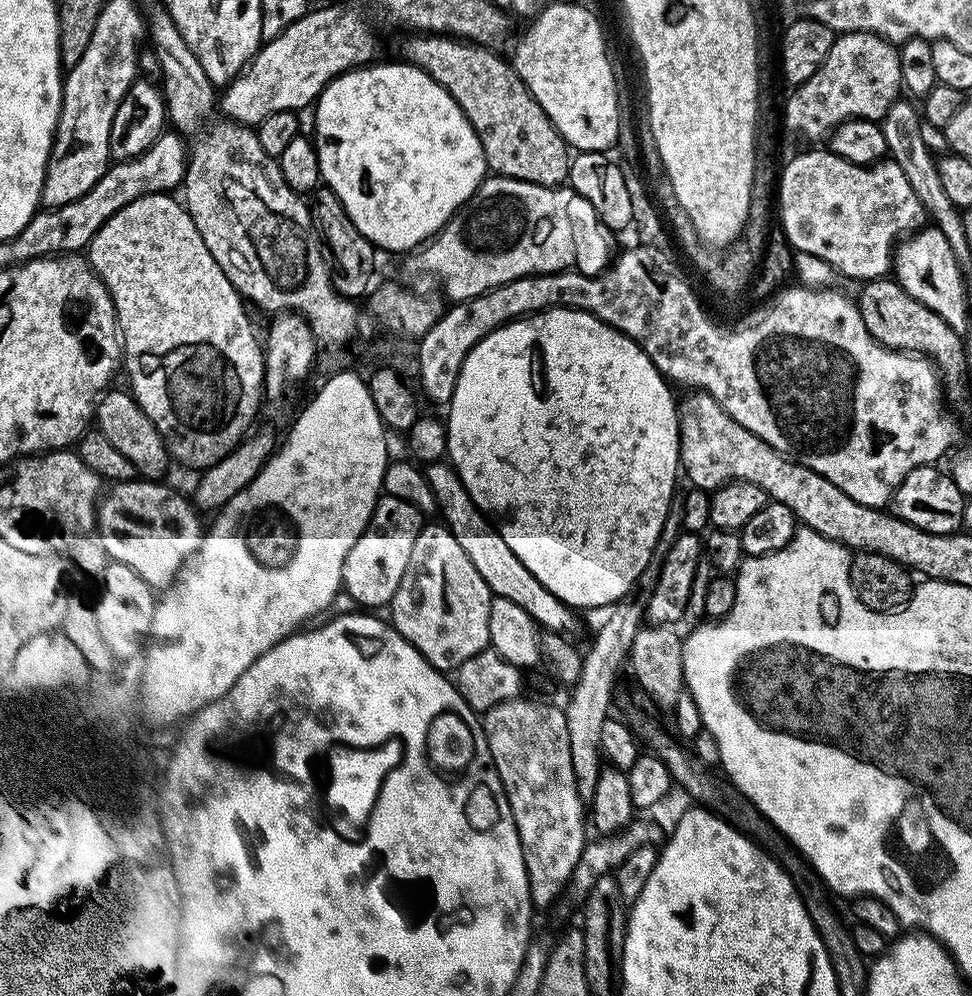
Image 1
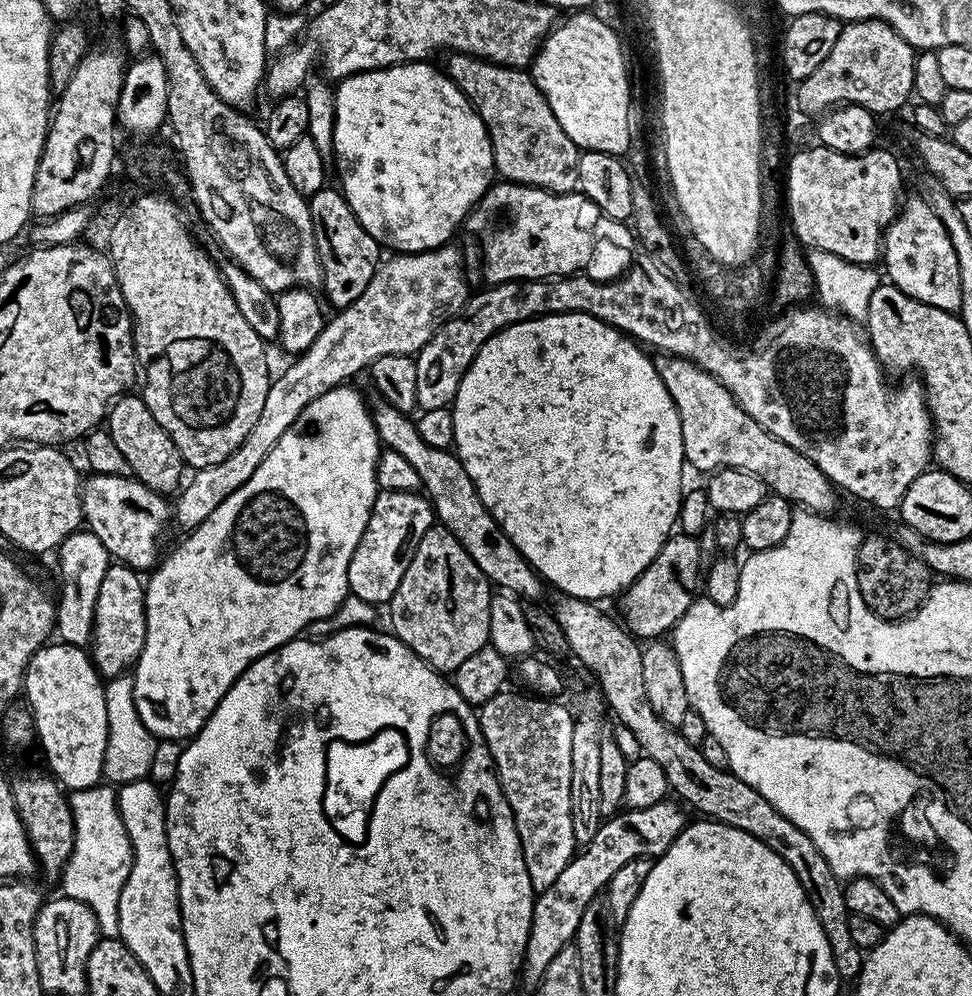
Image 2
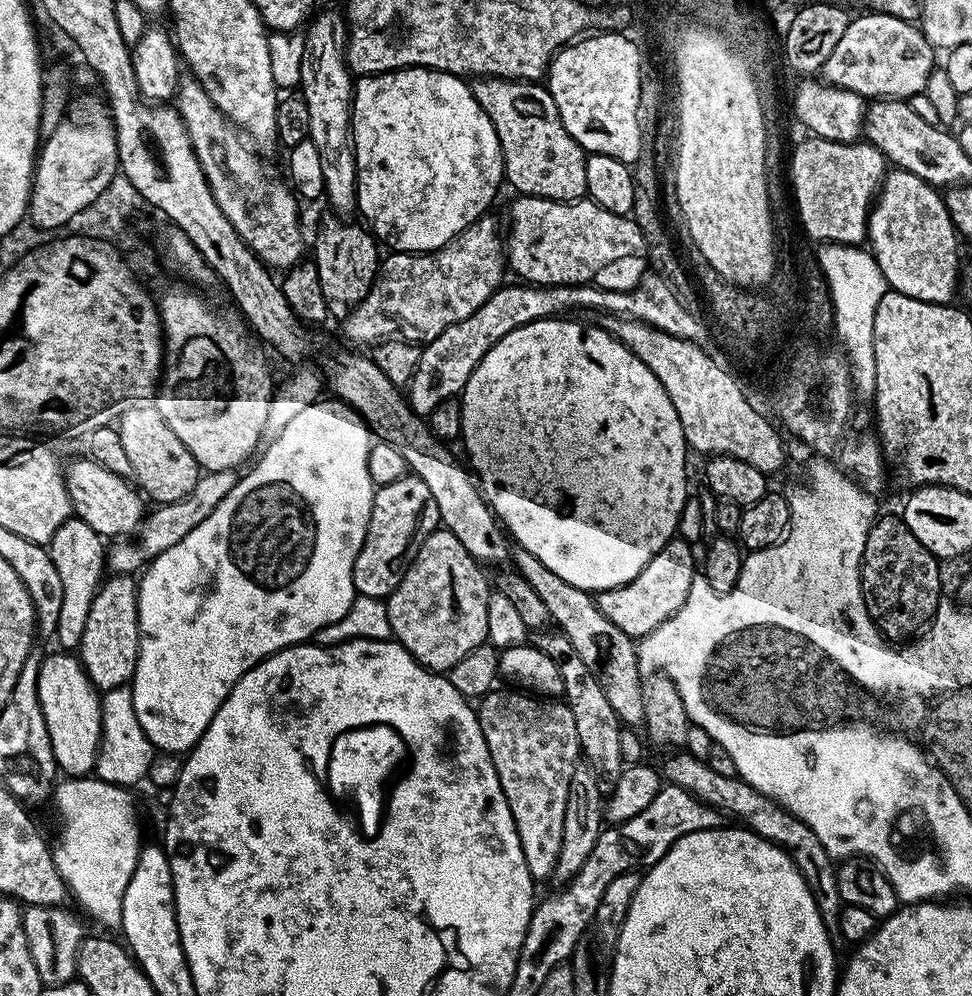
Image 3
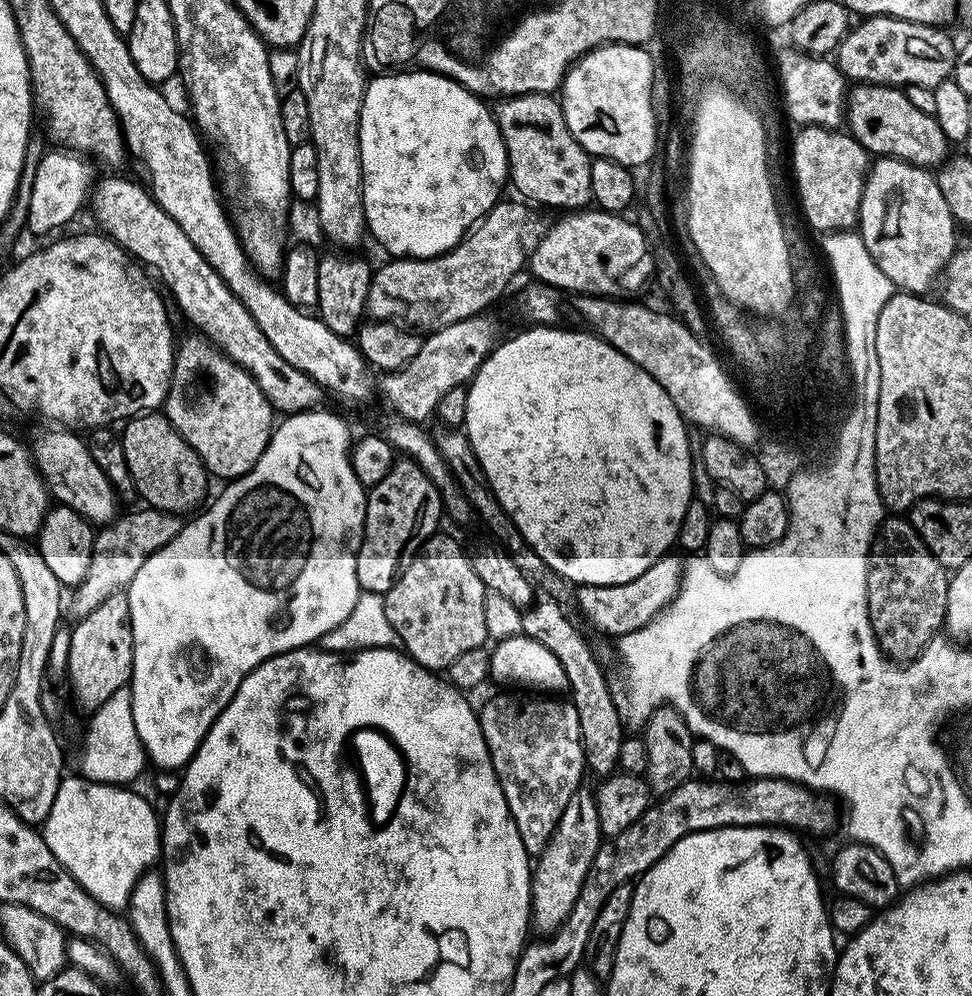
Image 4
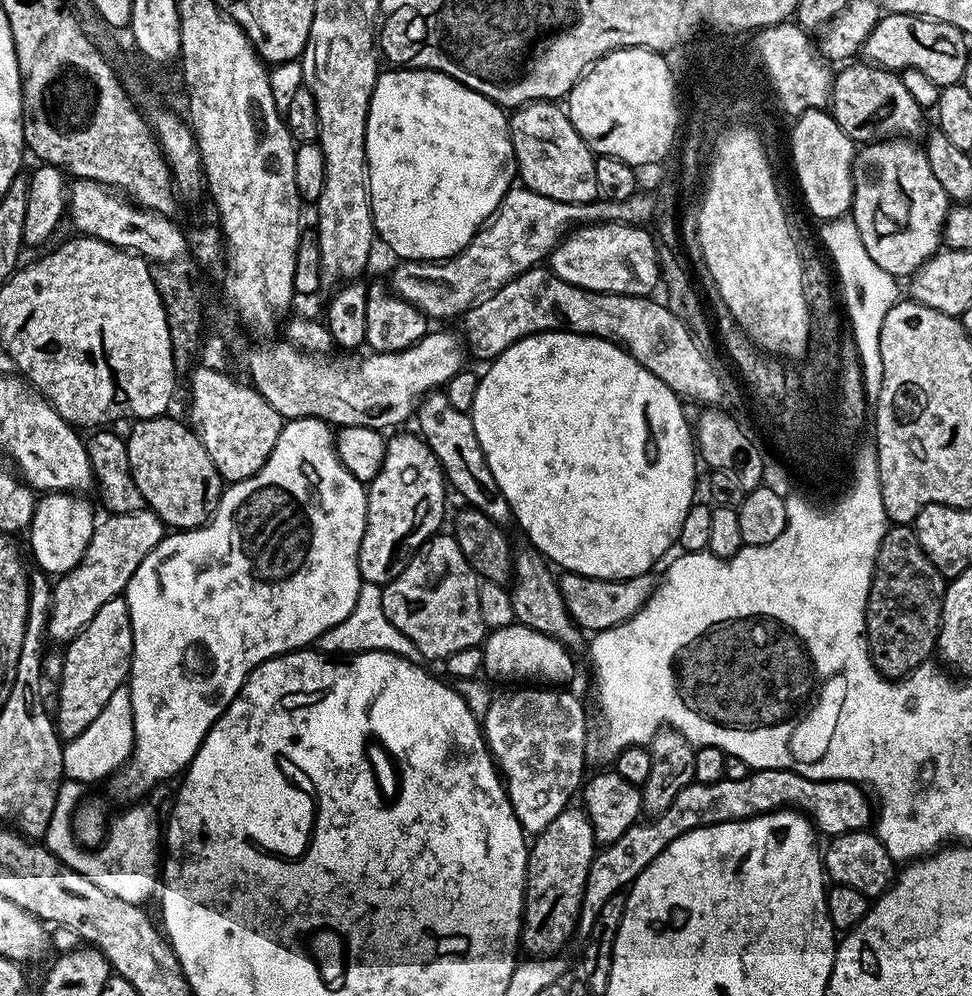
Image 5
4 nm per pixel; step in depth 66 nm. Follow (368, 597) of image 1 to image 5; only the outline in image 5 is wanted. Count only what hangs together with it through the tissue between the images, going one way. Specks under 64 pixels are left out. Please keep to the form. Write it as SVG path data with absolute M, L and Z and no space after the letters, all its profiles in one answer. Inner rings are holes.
M400 430L395 434L397 436L389 435L384 445L384 461L378 470L378 474L372 479L371 484L367 485L366 491L368 494L368 509L366 510L366 526L362 534L362 542L360 543L360 555L358 557L358 570L360 571L360 578L366 584L389 584L394 578L398 578L398 574L402 574L405 562L408 561L412 555L420 549L420 547L431 537L437 535L441 531L440 523L444 520L444 488L446 492L446 481L444 478L444 471L440 469L440 463L436 460L436 455L428 449L428 444L419 435L404 432L408 430Z

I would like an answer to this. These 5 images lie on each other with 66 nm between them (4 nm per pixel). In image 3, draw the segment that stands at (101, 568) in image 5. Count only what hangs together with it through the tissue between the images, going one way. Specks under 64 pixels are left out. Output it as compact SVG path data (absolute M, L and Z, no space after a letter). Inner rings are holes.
M235 471L204 472L194 486L194 490L190 490L190 494L186 494L186 498L178 498L178 502L169 504L156 504L153 512L151 509L141 520L134 538L117 539L113 543L116 545L113 548L111 545L107 549L107 571L112 574L139 573L141 569L151 564L152 559L158 554L162 554L166 550L170 550L170 546L182 542L182 538L186 538L186 534L190 534L190 530L194 530L194 526L206 522L206 518L210 518L210 514L214 514L214 510L218 510L218 502L222 502L222 498L226 498L226 494L230 494L230 490L234 490L237 479Z

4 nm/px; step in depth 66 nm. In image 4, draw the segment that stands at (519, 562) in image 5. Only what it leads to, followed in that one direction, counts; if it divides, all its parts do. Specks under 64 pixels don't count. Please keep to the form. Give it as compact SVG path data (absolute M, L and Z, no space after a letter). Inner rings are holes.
M540 594L532 604L522 611L522 633L529 636L536 644L545 648L547 655L553 660L562 662L562 670L566 670L568 679L567 691L572 692L570 702L574 710L578 710L578 726L580 741L584 747L584 762L589 773L596 778L613 775L620 762L620 747L626 739L622 725L622 717L616 707L614 691L608 686L608 680L596 661L596 656L588 646L587 640L572 625L570 617L564 613L565 605L553 596Z

